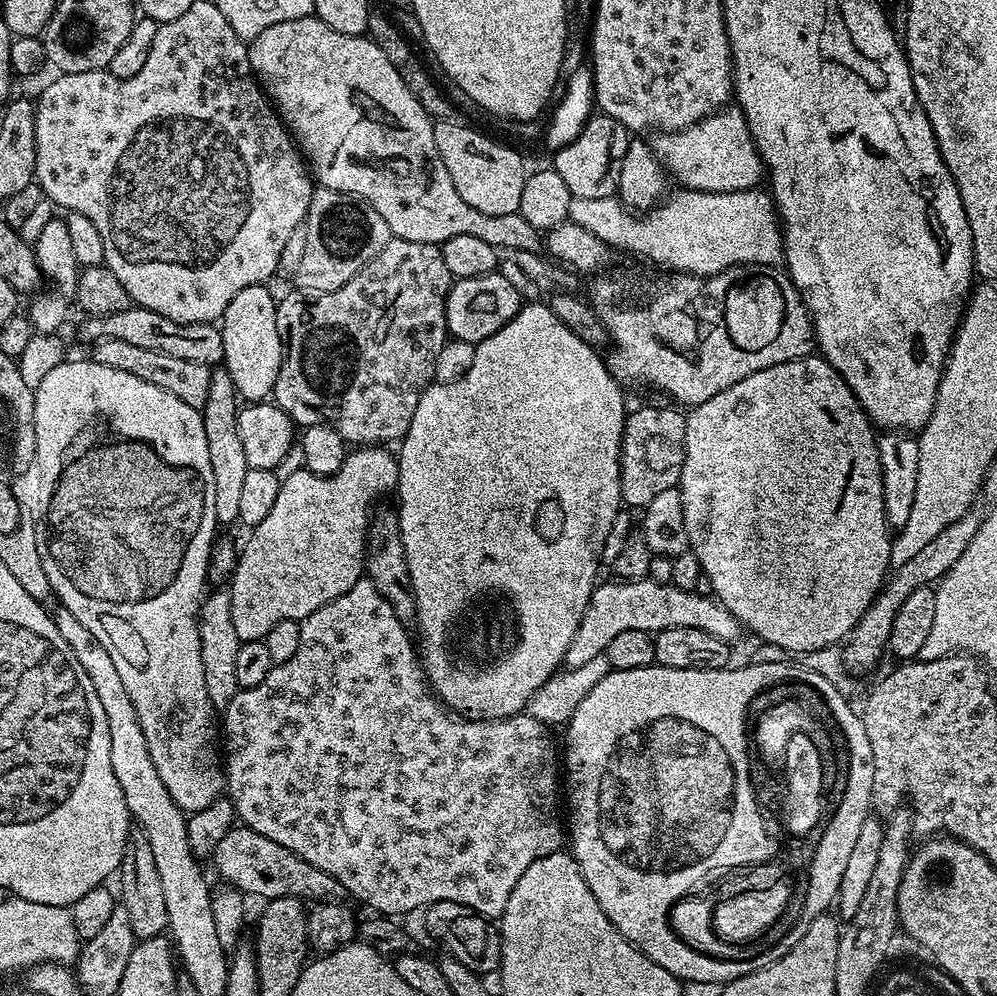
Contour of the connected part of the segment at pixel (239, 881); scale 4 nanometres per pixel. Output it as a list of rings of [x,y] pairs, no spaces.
[[[233,826],[229,829],[213,850],[210,860],[216,863],[217,874],[228,883],[225,885],[231,886],[245,897],[261,896],[261,901],[264,902],[287,896],[305,902],[340,902],[346,896],[342,882],[326,874],[326,870],[310,866],[306,858],[286,850],[286,846],[278,846],[278,842],[272,841],[271,838],[265,838],[262,834],[243,826]]]

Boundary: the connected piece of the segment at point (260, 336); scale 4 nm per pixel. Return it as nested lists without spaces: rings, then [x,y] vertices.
[[[255,284],[246,286],[246,290],[238,290],[238,294],[234,294],[234,302],[230,302],[224,311],[219,325],[224,347],[222,364],[233,380],[236,395],[241,401],[264,402],[272,396],[284,353],[276,321],[277,303],[277,297],[272,297],[268,286]]]

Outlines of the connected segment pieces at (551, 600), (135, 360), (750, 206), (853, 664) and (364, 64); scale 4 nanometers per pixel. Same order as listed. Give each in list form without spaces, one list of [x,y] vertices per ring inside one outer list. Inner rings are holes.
[[[525,303],[521,307],[520,313],[502,330],[490,334],[481,344],[475,345],[472,361],[468,364],[468,369],[461,374],[457,380],[452,380],[449,384],[433,382],[428,385],[428,389],[418,398],[418,410],[414,410],[414,418],[410,422],[410,430],[405,434],[404,439],[399,441],[398,463],[400,465],[400,479],[398,481],[398,493],[400,492],[400,504],[398,503],[398,515],[400,518],[400,533],[402,534],[402,546],[406,550],[406,566],[410,570],[410,582],[414,590],[416,599],[416,623],[415,627],[420,628],[420,640],[418,636],[418,655],[420,667],[424,669],[424,678],[429,688],[438,697],[445,709],[457,712],[459,716],[470,720],[481,722],[493,722],[492,720],[504,720],[507,716],[516,716],[523,713],[528,707],[530,698],[549,678],[556,675],[558,669],[564,664],[564,655],[570,646],[570,638],[574,638],[574,630],[578,630],[578,622],[582,620],[582,614],[590,600],[590,594],[598,583],[596,571],[602,568],[600,563],[600,551],[606,542],[606,534],[610,534],[610,526],[614,518],[622,511],[622,501],[620,499],[620,443],[624,433],[624,392],[620,381],[612,376],[611,367],[600,357],[601,353],[595,348],[591,348],[578,334],[574,334],[564,325],[557,316],[552,313],[551,307],[544,304]]]
[[[97,340],[91,345],[90,358],[102,366],[111,366],[113,370],[126,370],[126,374],[134,374],[134,378],[142,378],[142,382],[150,382],[170,394],[174,398],[182,398],[186,406],[201,410],[206,406],[213,369],[202,362],[186,362],[186,358],[173,358],[171,354],[158,354],[155,350],[145,350],[130,342],[117,340]]]
[[[759,187],[747,188],[741,192],[694,192],[677,191],[677,196],[667,199],[649,208],[643,214],[633,214],[625,209],[615,195],[606,198],[572,197],[568,220],[590,230],[609,249],[620,252],[633,252],[636,256],[649,256],[661,269],[673,272],[687,272],[690,276],[713,276],[719,272],[739,269],[739,264],[780,264],[784,259],[784,237],[780,221],[776,214],[776,205],[772,203],[767,191],[760,192]]]
[[[969,510],[962,519],[955,520],[950,526],[946,526],[946,530],[942,530],[942,534],[938,534],[938,538],[930,538],[930,542],[926,542],[926,546],[915,549],[909,555],[912,556],[909,560],[895,565],[894,571],[887,577],[884,587],[877,592],[872,605],[864,611],[862,618],[852,627],[850,639],[847,641],[848,649],[844,652],[844,664],[850,671],[868,672],[879,662],[880,648],[881,652],[887,649],[890,626],[894,626],[894,614],[901,608],[902,602],[906,602],[906,598],[910,598],[910,594],[914,594],[914,590],[935,585],[952,569],[954,562],[958,562],[958,558],[962,558],[962,550],[966,550],[966,546],[970,546],[970,542],[974,538],[974,534],[978,534],[981,519],[981,513]]]
[[[313,14],[294,18],[290,22],[278,22],[278,26],[266,26],[266,30],[262,30],[262,34],[258,34],[248,44],[248,57],[253,76],[259,80],[265,96],[276,109],[280,119],[284,121],[284,126],[288,129],[292,139],[296,141],[315,183],[319,187],[344,192],[347,196],[354,196],[357,200],[374,206],[374,210],[378,210],[378,214],[382,214],[382,218],[386,218],[386,226],[390,226],[395,239],[441,245],[450,238],[456,237],[457,234],[474,234],[474,238],[482,238],[482,242],[490,242],[490,246],[494,246],[498,250],[509,248],[509,253],[512,254],[518,250],[541,251],[542,234],[534,226],[530,226],[530,222],[526,222],[526,218],[522,218],[519,211],[514,214],[491,216],[482,214],[478,210],[474,210],[474,206],[466,206],[466,202],[462,202],[462,194],[458,194],[458,190],[454,190],[454,182],[450,182],[450,174],[446,170],[446,166],[442,166],[442,158],[434,146],[432,117],[426,114],[426,110],[422,110],[418,98],[414,98],[414,94],[410,94],[406,82],[402,82],[398,70],[394,70],[390,58],[386,58],[386,54],[367,35],[338,34],[338,30],[330,30],[330,26],[326,26],[326,22],[322,22]]]

